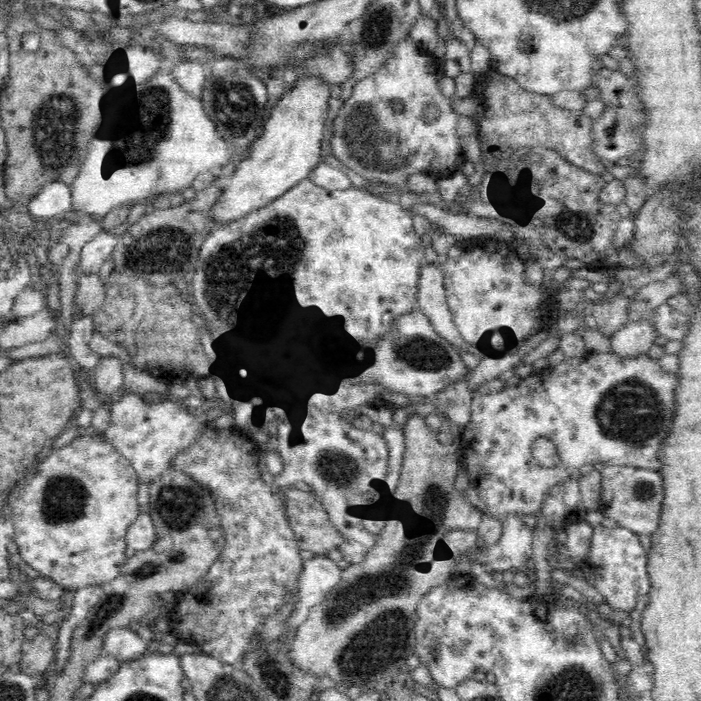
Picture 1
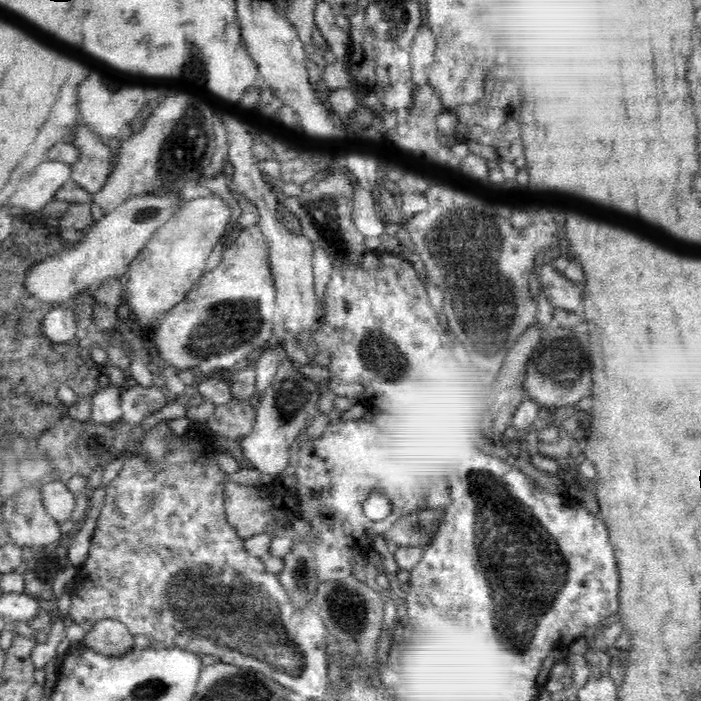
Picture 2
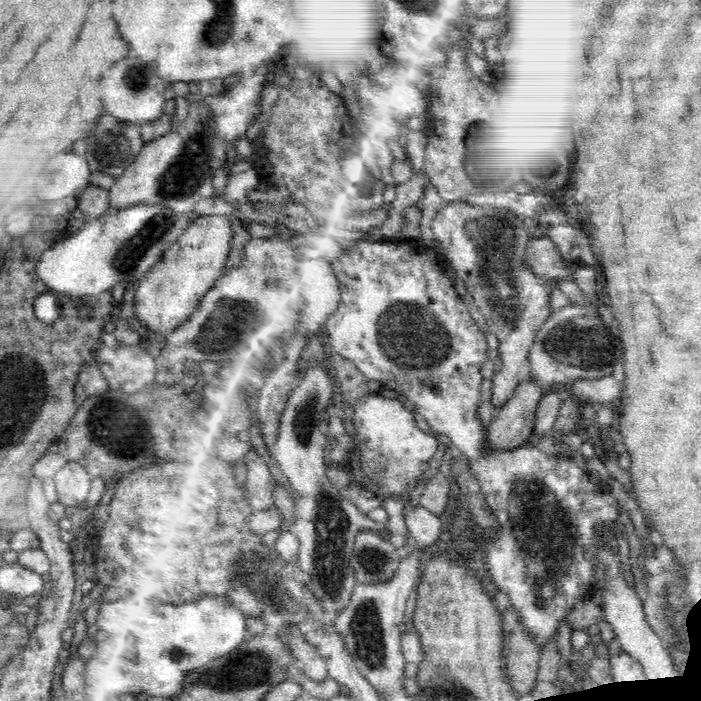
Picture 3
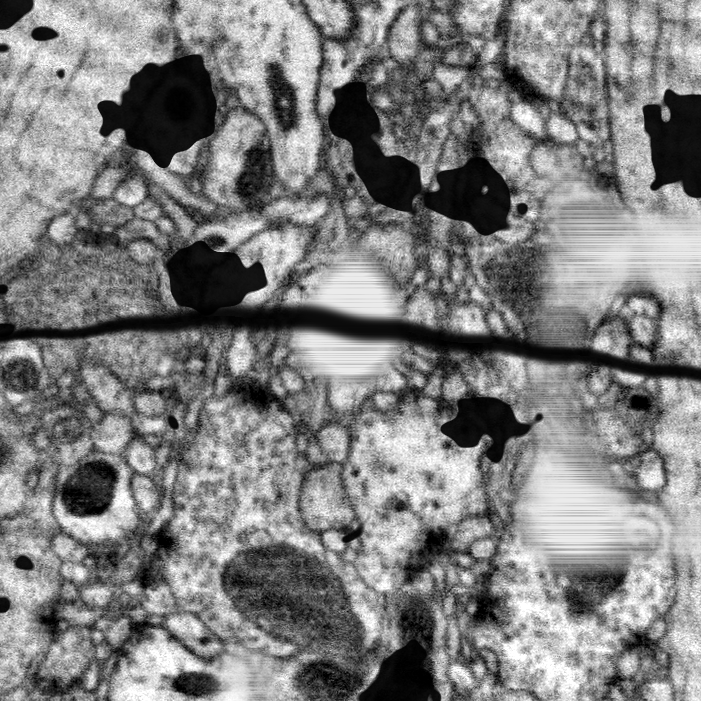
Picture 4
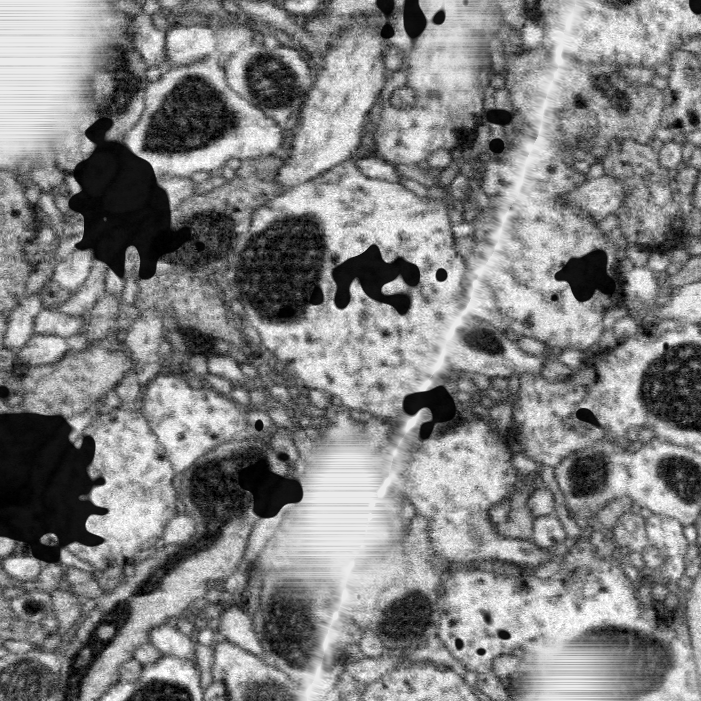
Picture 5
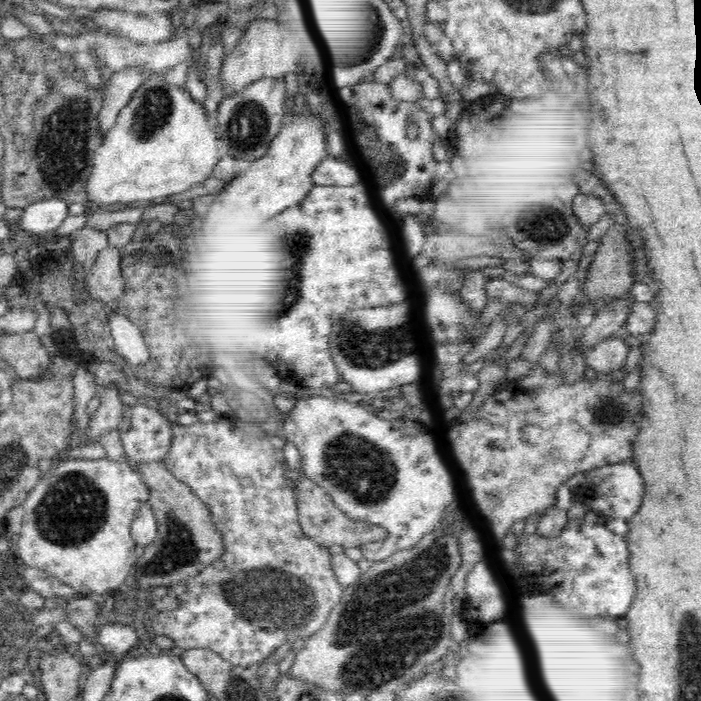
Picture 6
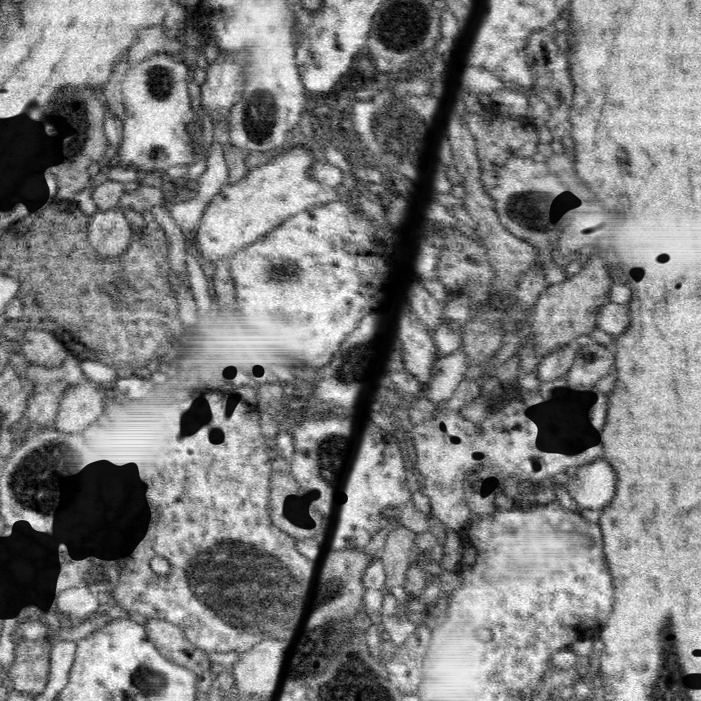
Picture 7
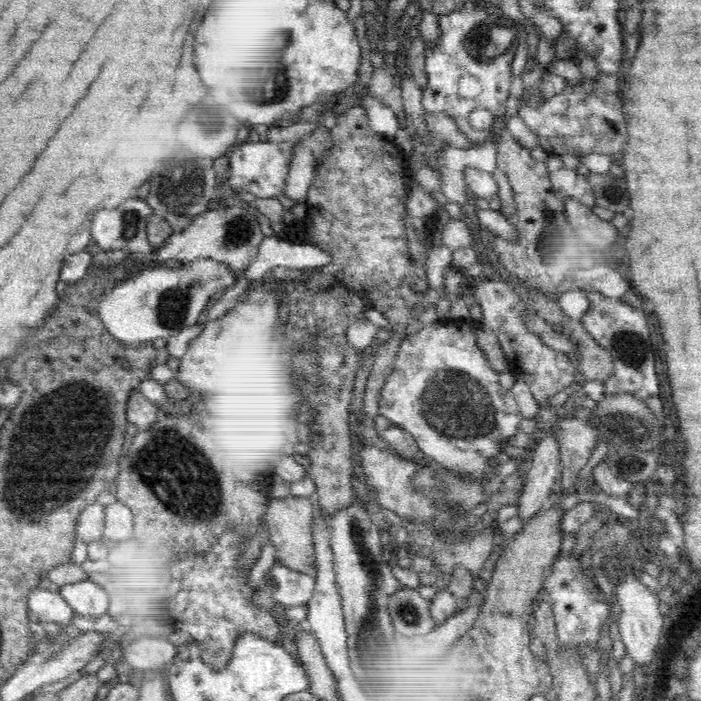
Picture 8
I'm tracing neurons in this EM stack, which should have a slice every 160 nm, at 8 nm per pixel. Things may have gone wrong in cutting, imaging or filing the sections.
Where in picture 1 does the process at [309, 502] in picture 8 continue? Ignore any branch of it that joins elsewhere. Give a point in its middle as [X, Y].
[304, 510]

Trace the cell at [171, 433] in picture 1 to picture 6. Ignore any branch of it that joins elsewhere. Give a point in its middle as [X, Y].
[152, 434]

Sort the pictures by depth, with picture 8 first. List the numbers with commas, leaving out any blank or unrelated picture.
8, 3, 2, 4, 7, 6, 1, 5

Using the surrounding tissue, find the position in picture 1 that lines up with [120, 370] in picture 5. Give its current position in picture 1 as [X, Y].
[88, 382]

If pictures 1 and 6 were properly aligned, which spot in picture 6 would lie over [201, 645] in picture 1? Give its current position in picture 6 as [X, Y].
[218, 643]

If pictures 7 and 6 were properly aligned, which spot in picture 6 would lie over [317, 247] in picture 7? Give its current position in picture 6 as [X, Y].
[302, 254]

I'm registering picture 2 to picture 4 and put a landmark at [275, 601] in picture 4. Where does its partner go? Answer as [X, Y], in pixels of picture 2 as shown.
[211, 607]

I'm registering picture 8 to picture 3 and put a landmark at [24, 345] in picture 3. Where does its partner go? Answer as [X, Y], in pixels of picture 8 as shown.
[83, 379]

